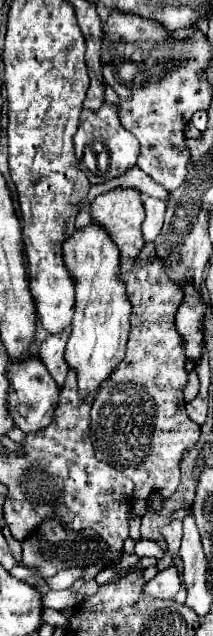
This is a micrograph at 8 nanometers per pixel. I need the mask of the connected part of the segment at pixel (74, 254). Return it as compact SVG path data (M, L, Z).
M90 223L82 231L74 231L74 235L64 243L62 257L74 281L76 297L74 321L64 361L76 371L80 399L96 399L102 383L124 359L126 339L130 333L132 307L124 297L124 283L116 279L120 271L120 251L112 245L112 239L104 233L104 229Z

